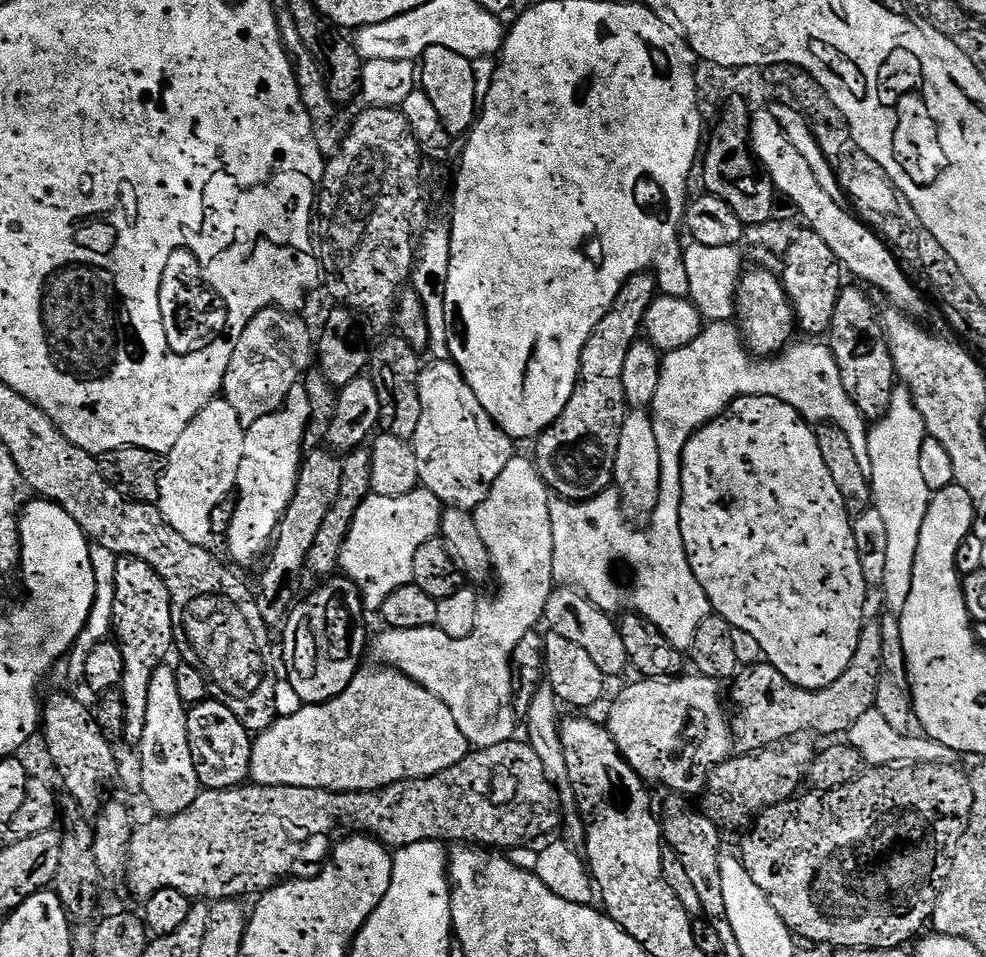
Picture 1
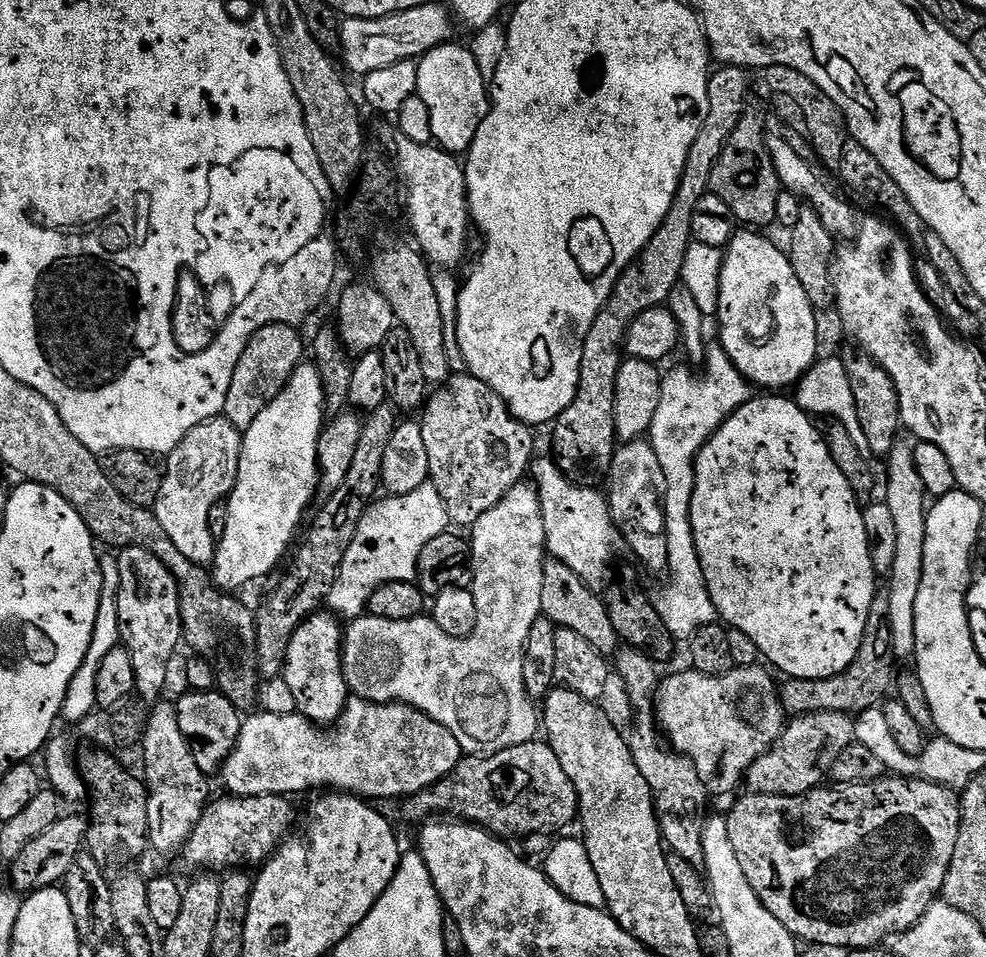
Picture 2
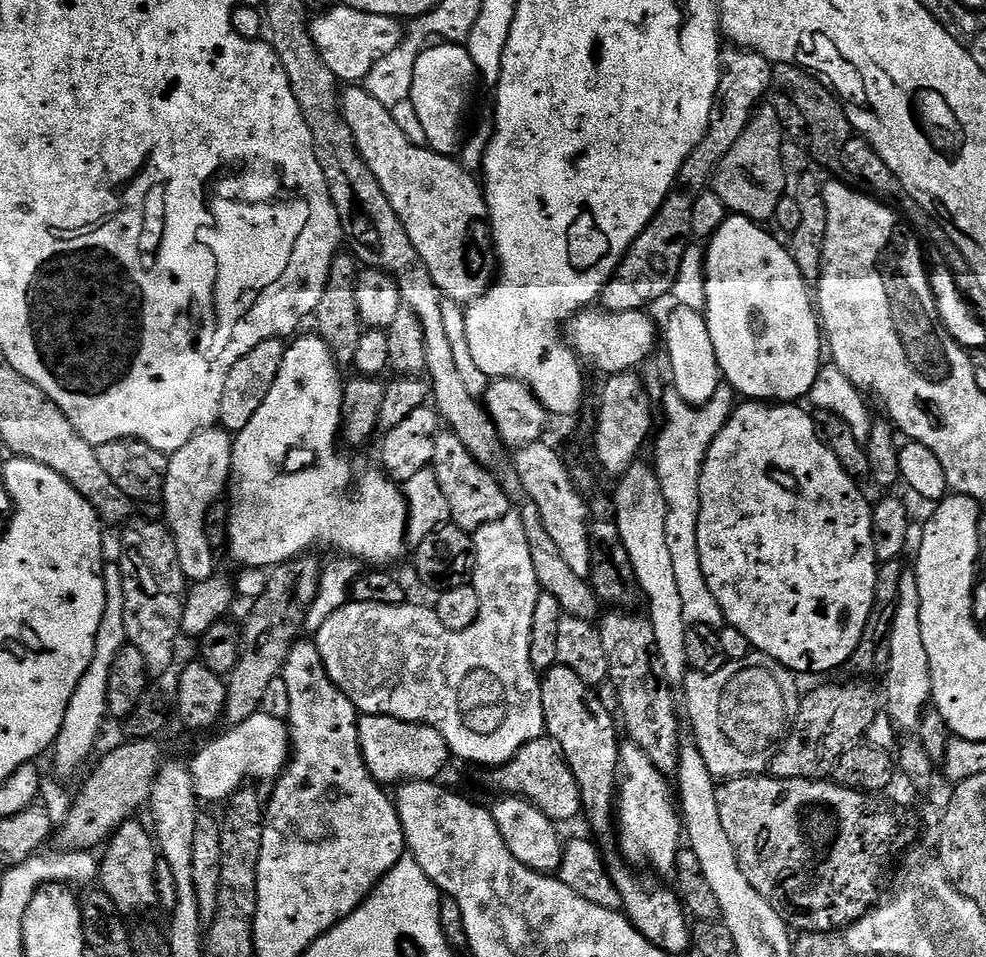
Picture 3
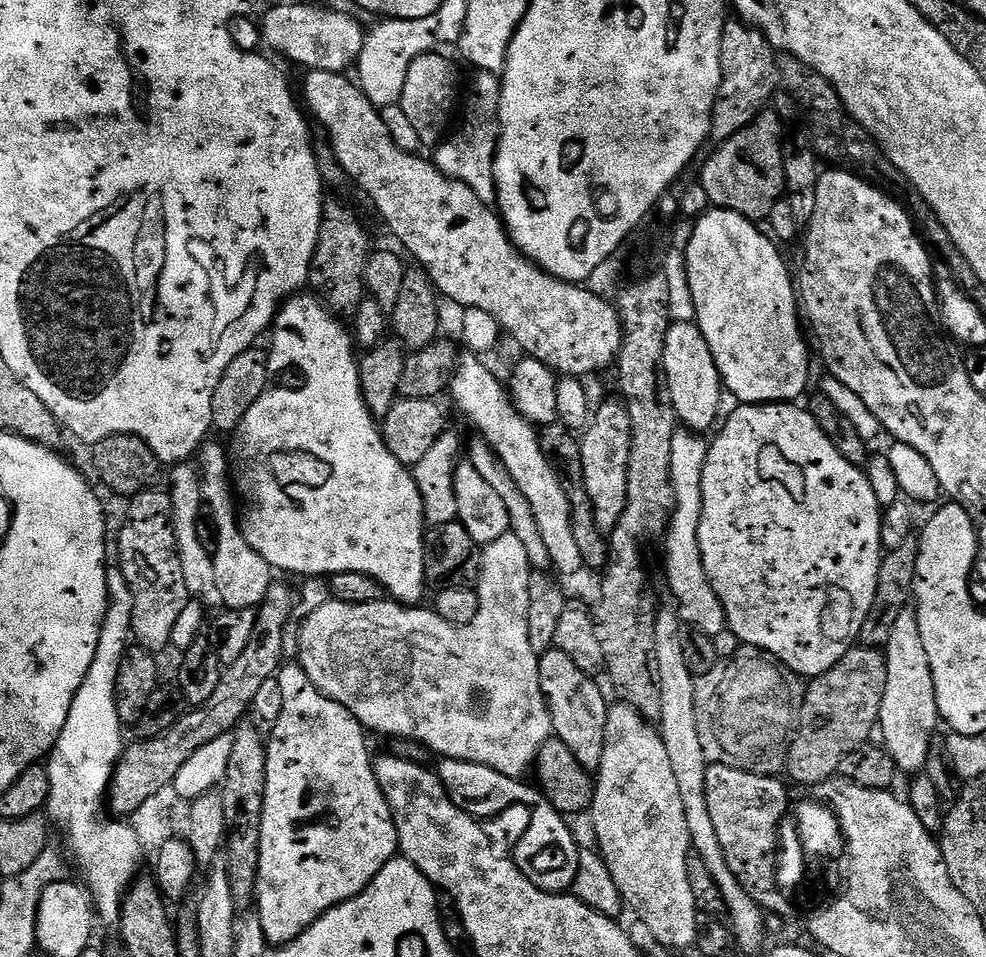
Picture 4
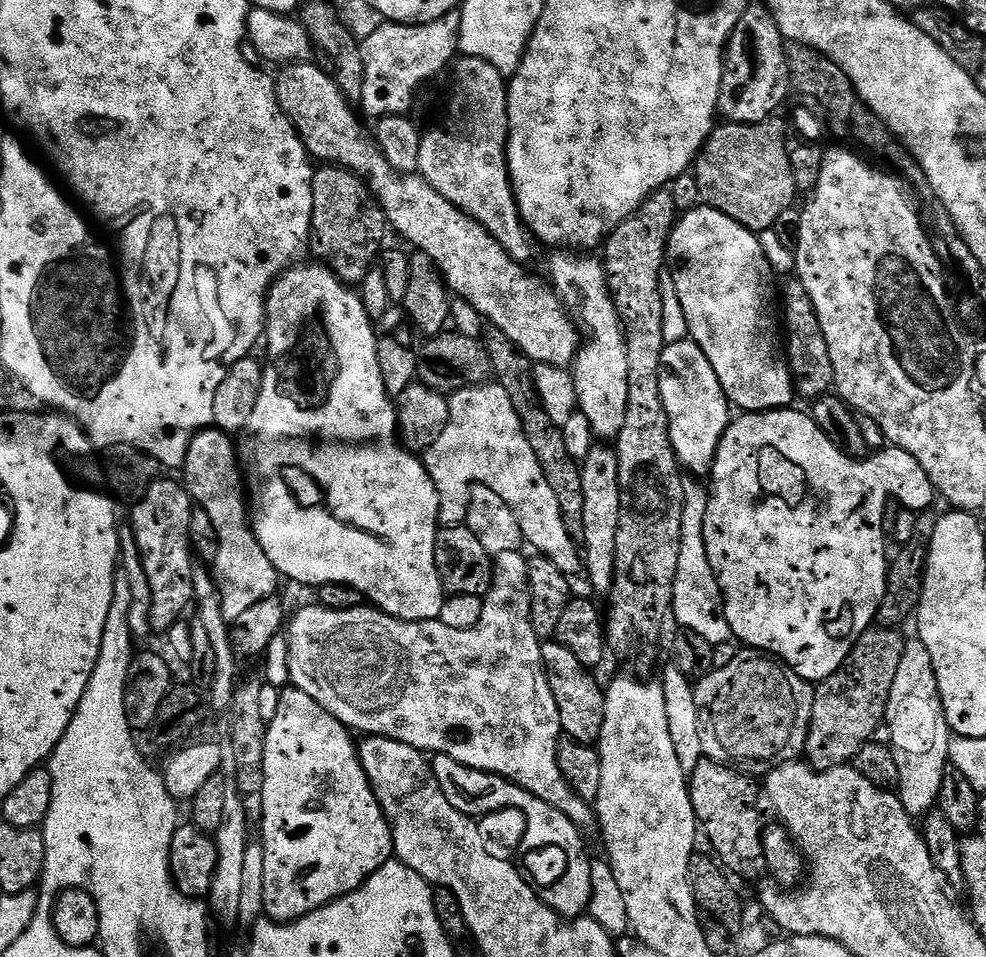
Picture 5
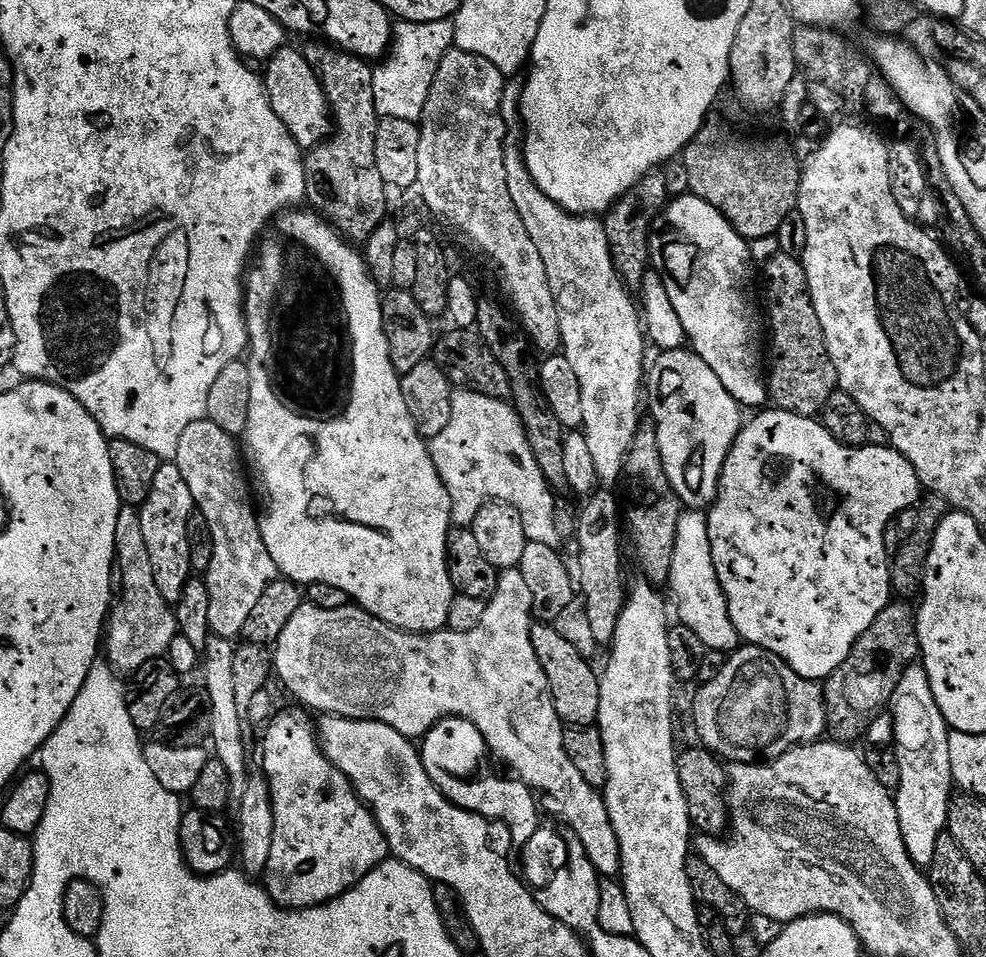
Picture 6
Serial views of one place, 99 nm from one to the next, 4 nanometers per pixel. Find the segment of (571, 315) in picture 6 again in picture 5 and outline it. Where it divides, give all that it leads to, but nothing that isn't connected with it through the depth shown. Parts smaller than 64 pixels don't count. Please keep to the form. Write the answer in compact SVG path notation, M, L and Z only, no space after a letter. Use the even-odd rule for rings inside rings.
M560 250L557 253L552 260L550 283L563 300L564 307L574 310L583 339L587 341L576 355L574 365L576 389L580 399L578 410L586 414L586 418L590 418L593 437L600 439L601 436L604 439L601 441L608 442L619 436L626 422L630 362L626 362L624 324L612 301L603 263L599 259L591 260L588 257L591 255L577 254L572 250Z

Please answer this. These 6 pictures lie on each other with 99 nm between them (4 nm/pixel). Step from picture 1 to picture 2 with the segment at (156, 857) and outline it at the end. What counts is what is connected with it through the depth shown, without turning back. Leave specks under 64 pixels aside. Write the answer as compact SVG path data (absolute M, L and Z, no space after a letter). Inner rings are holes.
M539 739L531 740L529 744L510 746L492 756L465 755L458 766L446 778L430 785L426 790L415 792L403 801L404 816L408 820L424 822L429 817L436 818L447 814L470 824L479 824L487 828L493 836L512 838L508 836L532 836L535 832L560 832L568 823L578 816L580 803L574 790L574 782L566 778L566 770L562 770L562 762L558 762L558 754L546 742ZM232 796L227 799L213 799L205 807L202 818L194 826L191 838L184 843L182 857L190 867L196 868L192 870L224 870L229 865L243 865L240 864L243 860L260 866L285 839L284 831L292 822L292 808L285 797Z

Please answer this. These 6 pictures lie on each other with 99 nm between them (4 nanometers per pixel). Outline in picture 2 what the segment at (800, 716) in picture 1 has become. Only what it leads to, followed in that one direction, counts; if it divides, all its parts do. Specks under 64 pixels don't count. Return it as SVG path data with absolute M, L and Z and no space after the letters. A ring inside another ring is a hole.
M878 594L870 606L862 646L858 650L854 662L850 666L846 666L846 670L842 670L842 674L825 680L785 679L783 681L785 684L781 683L778 688L780 705L788 714L811 714L813 712L859 714L865 712L877 707L893 691L892 664L894 665L892 635L890 634L890 598L886 594Z

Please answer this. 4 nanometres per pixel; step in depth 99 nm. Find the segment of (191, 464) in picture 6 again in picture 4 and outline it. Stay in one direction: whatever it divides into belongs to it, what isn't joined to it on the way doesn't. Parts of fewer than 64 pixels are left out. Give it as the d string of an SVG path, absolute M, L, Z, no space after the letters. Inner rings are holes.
M208 442L201 447L198 453L199 467L202 469L202 487L204 489L204 504L212 507L212 520L216 523L216 548L214 544L214 574L218 578L218 590L222 590L224 608L255 608L268 599L268 592L274 583L274 569L272 565L258 554L246 542L244 529L238 519L238 508L232 501L232 488L228 485L230 473L230 456L220 444Z

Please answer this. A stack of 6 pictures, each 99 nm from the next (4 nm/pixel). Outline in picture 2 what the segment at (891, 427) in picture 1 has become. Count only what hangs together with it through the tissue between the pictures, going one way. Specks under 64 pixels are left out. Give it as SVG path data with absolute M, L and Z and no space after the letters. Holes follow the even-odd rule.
M903 442L897 443L886 457L888 463L888 496L886 503L890 506L890 515L894 517L894 566L887 573L888 588L886 595L890 598L890 634L892 635L892 655L897 661L904 660L915 653L914 648L914 601L918 598L918 586L922 582L922 558L926 550L926 493L922 478L914 466L913 449Z

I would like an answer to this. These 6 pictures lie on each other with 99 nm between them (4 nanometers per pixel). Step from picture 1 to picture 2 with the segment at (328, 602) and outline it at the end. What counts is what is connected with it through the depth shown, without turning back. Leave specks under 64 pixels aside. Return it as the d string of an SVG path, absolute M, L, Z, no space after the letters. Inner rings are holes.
M317 610L307 620L303 620L294 638L290 638L282 675L286 686L290 686L294 694L296 712L314 724L331 725L342 715L350 699L348 683L344 680L342 670L341 647L341 621L324 610Z

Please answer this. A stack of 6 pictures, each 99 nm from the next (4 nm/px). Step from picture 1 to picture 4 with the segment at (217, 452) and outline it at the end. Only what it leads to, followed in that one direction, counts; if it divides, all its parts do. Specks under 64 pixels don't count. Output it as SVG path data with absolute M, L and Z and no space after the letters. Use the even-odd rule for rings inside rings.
M191 463L175 465L172 472L172 521L178 538L178 550L182 558L182 574L186 578L188 595L195 603L204 605L205 609L220 610L224 608L222 590L218 590L218 578L214 574L213 553L200 541L200 508L204 504L204 489L202 487L202 476Z

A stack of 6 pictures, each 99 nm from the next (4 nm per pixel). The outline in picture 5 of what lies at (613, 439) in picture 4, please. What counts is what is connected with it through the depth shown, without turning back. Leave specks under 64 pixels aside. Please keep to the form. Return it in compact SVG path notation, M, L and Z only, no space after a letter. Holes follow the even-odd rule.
M594 446L588 457L580 464L580 473L582 474L582 499L586 509L586 514L582 514L582 526L584 527L582 568L585 573L588 571L588 580L592 583L593 590L607 594L612 590L616 573L618 518L622 502L615 447Z

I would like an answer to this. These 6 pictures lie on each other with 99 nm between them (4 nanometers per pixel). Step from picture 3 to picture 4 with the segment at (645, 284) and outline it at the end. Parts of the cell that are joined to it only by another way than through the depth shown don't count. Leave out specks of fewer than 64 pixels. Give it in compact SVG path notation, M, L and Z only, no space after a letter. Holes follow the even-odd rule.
M739 18L729 19L722 30L720 47L720 89L712 107L711 139L728 140L738 130L752 123L755 116L769 107L768 104L781 87L778 53L772 43L751 24Z

